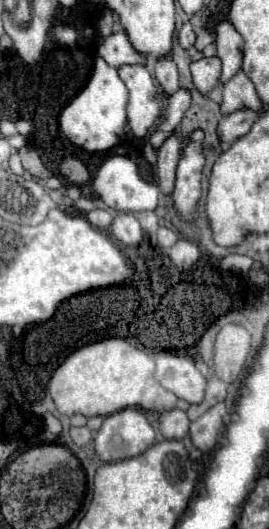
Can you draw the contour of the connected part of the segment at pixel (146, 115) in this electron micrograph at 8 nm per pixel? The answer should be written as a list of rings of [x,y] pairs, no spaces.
[[[121,65],[117,71],[129,89],[129,131],[137,141],[143,141],[161,115],[161,97],[155,79],[145,65]]]

